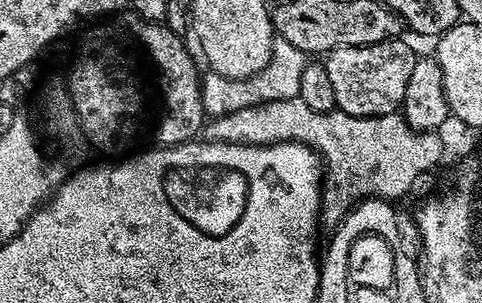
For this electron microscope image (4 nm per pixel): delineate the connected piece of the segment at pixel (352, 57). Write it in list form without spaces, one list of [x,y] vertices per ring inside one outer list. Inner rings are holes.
[[[404,38],[378,42],[370,46],[342,46],[327,53],[323,61],[326,74],[330,74],[330,86],[334,86],[336,108],[348,116],[391,116],[404,103],[406,82],[410,82],[410,74],[414,70],[417,53],[412,53],[410,45]]]

